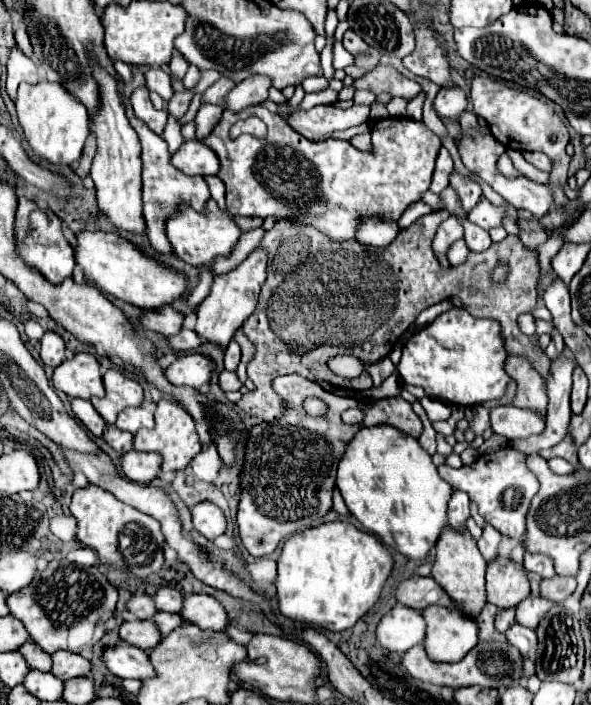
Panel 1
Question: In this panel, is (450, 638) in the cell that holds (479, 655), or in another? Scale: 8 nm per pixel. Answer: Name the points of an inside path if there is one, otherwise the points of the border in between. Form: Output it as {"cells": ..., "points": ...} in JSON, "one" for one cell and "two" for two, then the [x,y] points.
{"cells":"two","points":[[424,644],[425,651],[431,661],[457,663],[478,642]]}

